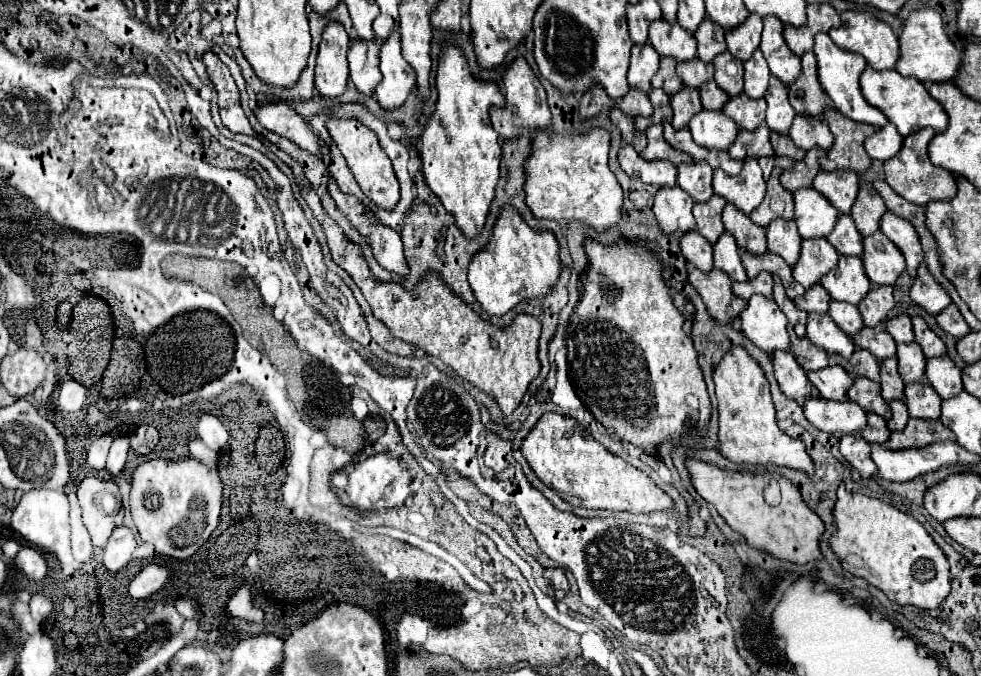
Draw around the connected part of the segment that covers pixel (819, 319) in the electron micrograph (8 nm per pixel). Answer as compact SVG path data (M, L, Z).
M809 313L807 339L823 347L829 355L837 353L847 359L855 351L853 341L835 325L835 321L831 321L829 313Z

